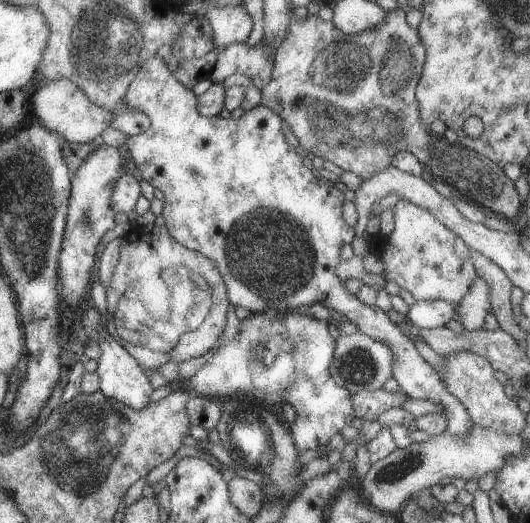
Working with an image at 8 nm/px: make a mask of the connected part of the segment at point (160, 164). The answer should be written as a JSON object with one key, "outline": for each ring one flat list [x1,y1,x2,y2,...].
{"outline":[[159,55,149,57,141,65,123,99,127,109,143,113,151,121,143,133,128,136,124,144,142,179,163,193,164,226,181,245,204,254,216,263,228,287,229,303,233,307,243,307,245,311,254,314,266,313,268,309,283,312,301,305,320,304,341,313,362,334,372,337,373,341,392,346,395,354,392,377,407,397,441,405,442,416,447,419,447,433,455,437,469,435,474,423,465,407,456,397,447,393,445,384,437,372,419,356,413,342,389,321,386,313,375,305,363,305,337,279,335,265,339,263,339,251,343,245,343,193,335,189,330,180,313,177,311,170,303,166,301,157,293,145,289,145,289,137,285,137,285,125,281,125,279,113,259,104,244,111,236,119,202,115,196,106,196,95,169,73,168,65]]}

